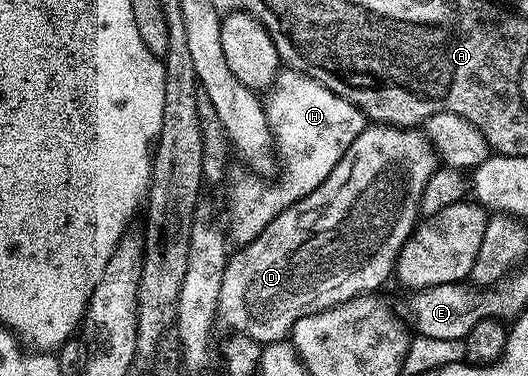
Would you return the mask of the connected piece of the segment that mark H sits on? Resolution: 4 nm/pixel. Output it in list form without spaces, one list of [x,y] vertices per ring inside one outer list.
[[[285,67],[276,73],[275,79],[263,97],[264,114],[268,119],[268,129],[271,132],[271,143],[276,144],[276,152],[280,155],[280,164],[284,169],[280,172],[276,184],[264,184],[257,194],[248,185],[244,172],[233,167],[226,180],[228,188],[228,224],[226,232],[231,243],[243,246],[254,242],[262,230],[282,210],[286,210],[294,202],[306,198],[338,166],[338,158],[346,154],[350,142],[362,134],[366,126],[366,117],[356,109],[346,98],[334,94],[334,90],[326,90],[314,78],[304,72],[295,72],[293,68]]]

